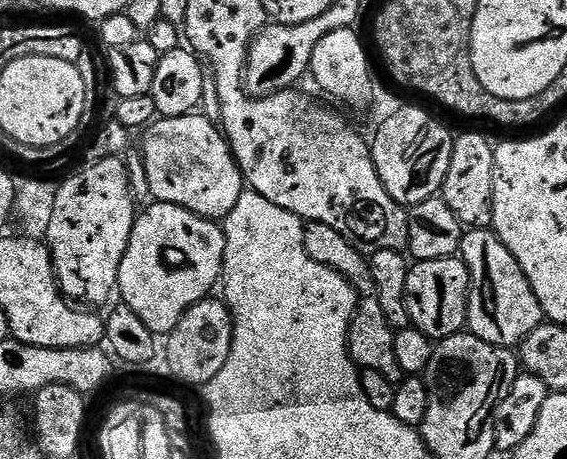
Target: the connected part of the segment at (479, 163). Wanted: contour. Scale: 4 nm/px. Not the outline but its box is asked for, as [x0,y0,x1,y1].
[440,134,494,230]

